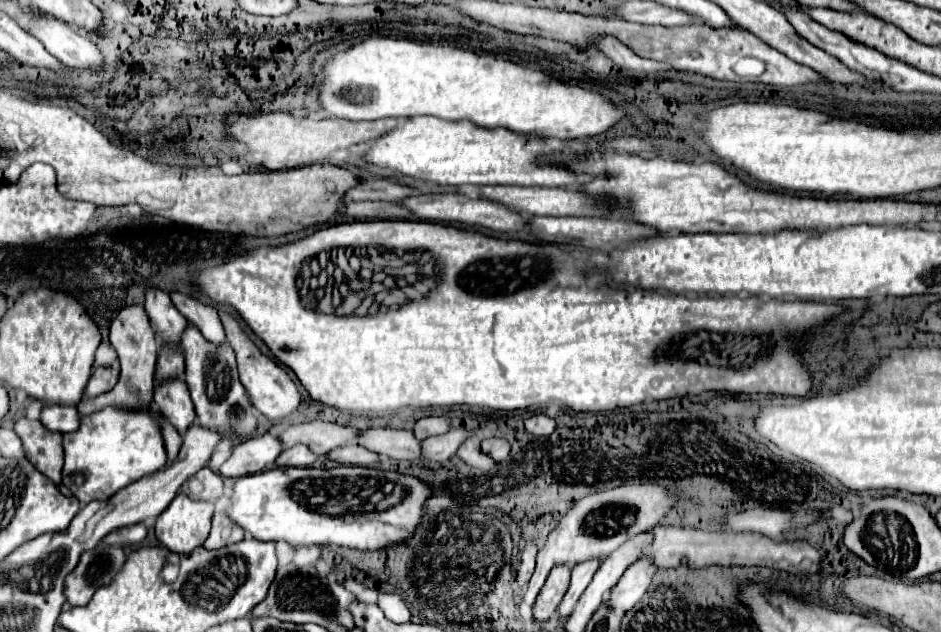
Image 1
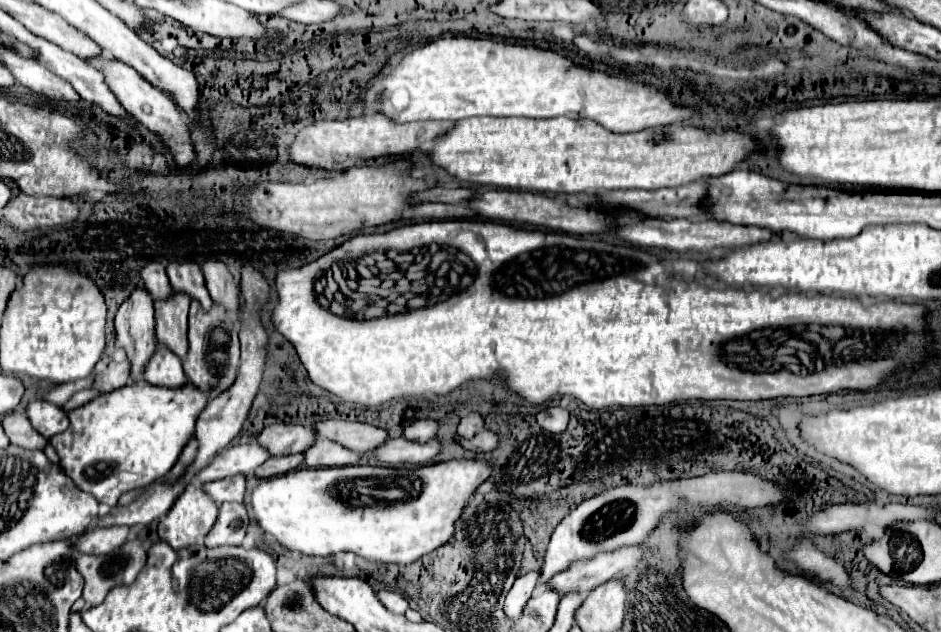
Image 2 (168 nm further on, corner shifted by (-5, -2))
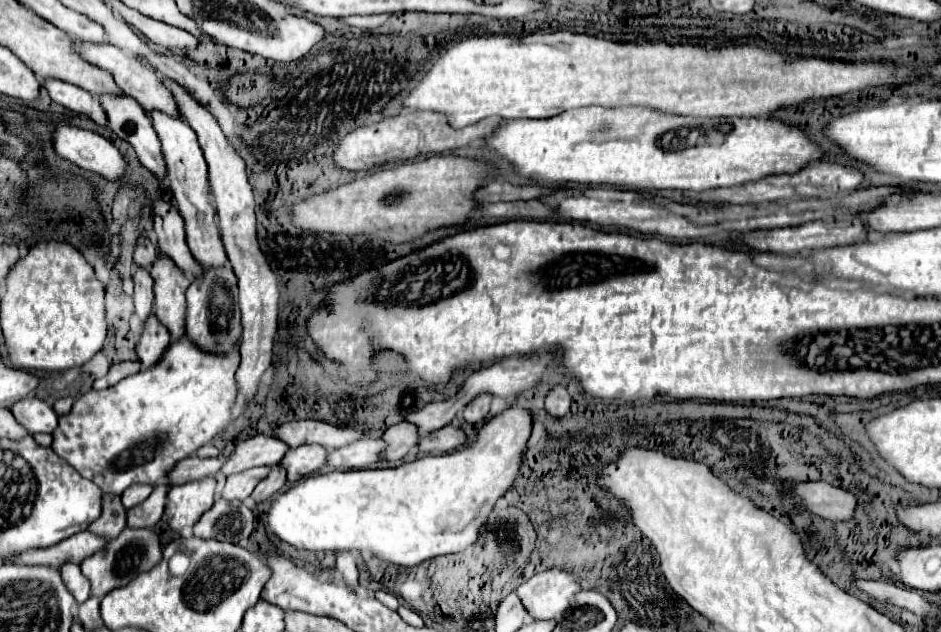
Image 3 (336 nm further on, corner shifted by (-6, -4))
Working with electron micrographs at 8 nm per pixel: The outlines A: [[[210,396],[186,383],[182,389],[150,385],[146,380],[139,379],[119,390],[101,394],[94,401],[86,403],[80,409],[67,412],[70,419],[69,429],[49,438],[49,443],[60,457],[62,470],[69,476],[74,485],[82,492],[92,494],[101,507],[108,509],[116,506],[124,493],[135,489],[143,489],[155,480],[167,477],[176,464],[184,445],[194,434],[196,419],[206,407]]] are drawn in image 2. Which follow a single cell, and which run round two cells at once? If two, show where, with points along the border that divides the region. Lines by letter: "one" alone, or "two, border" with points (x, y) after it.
A: one

